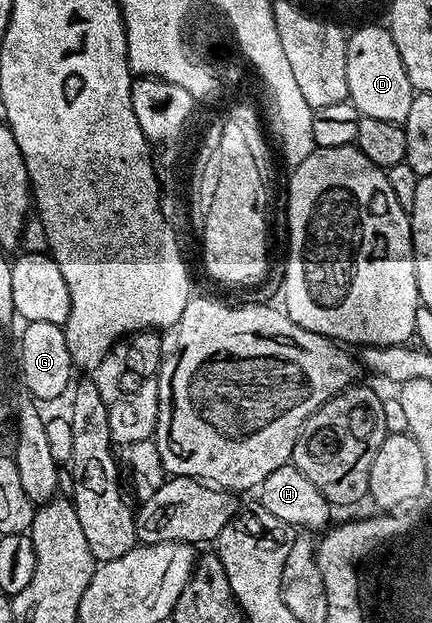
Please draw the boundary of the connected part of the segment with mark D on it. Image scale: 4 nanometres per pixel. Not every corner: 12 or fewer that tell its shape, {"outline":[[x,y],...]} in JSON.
{"outline":[[387,27],[347,37],[348,100],[403,124],[414,89]]}

